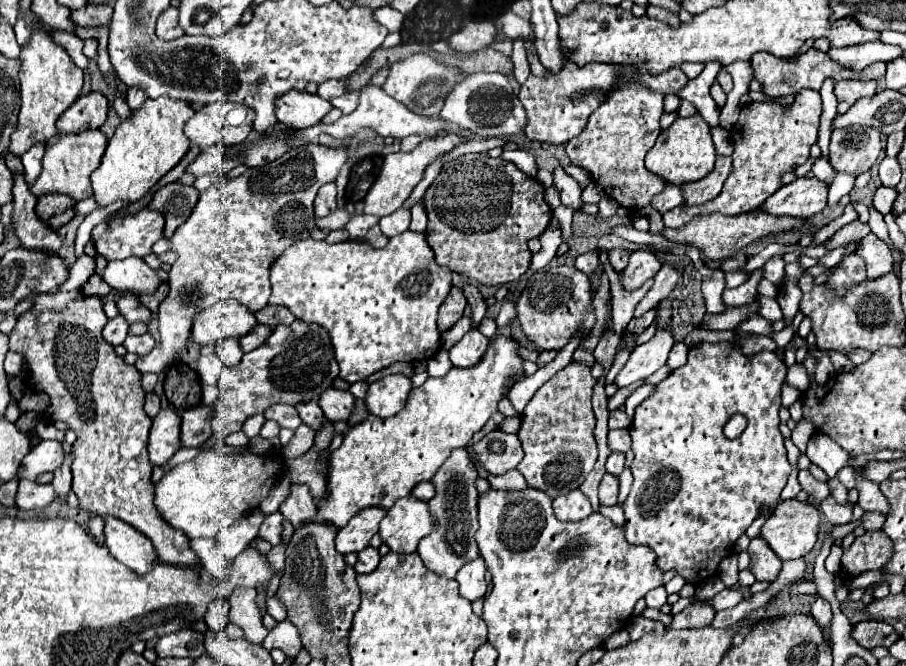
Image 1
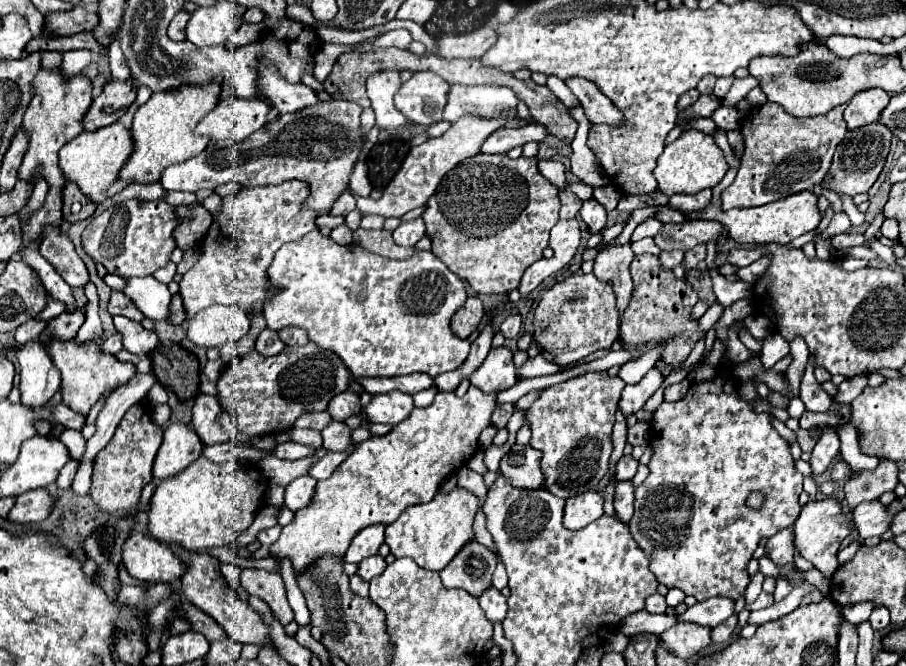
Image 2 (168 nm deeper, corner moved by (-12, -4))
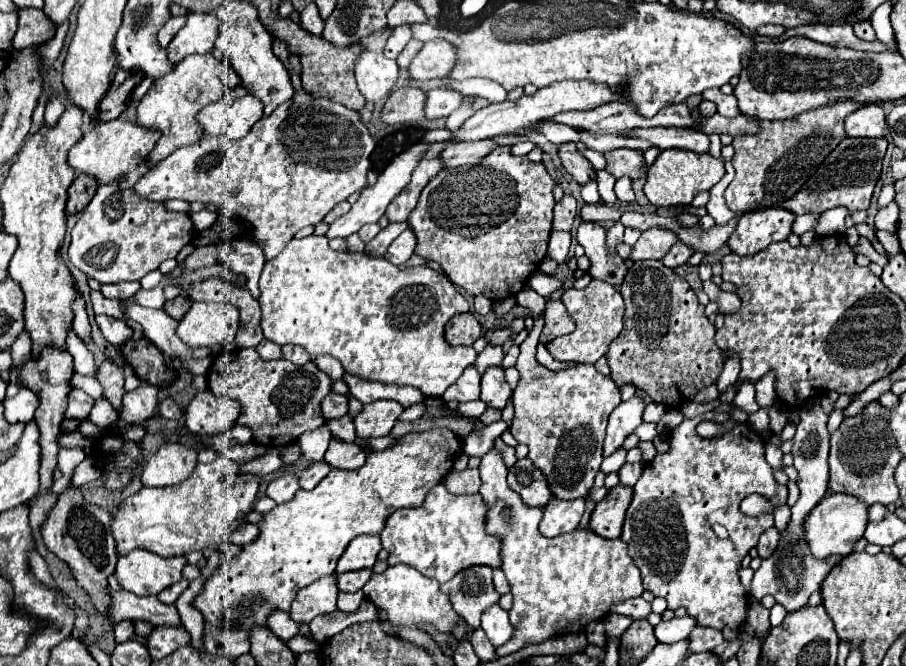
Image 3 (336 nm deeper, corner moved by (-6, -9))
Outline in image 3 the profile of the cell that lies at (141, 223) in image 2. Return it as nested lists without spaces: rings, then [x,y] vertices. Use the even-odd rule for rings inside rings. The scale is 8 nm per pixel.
[[[105,184],[97,188],[95,198],[71,230],[69,260],[101,284],[141,280],[147,272],[157,270],[163,260],[175,258],[191,238],[193,224],[185,212],[169,212],[161,202],[139,198],[135,190],[119,190],[117,184]]]

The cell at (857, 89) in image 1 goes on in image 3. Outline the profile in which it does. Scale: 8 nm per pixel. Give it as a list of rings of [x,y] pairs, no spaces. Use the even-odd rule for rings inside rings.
[[[865,104],[863,108],[853,110],[845,118],[845,134],[853,138],[883,136],[885,134],[885,112],[881,104]]]

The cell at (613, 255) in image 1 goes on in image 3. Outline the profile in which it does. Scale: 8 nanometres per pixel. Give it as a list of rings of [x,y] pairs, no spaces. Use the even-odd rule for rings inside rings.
[[[639,260],[629,266],[619,292],[625,300],[623,330],[611,342],[607,352],[611,378],[617,386],[631,382],[637,388],[645,390],[653,402],[659,402],[667,408],[679,408],[701,388],[717,382],[717,376],[723,370],[723,358],[721,350],[715,344],[715,326],[703,314],[705,306],[699,304],[697,294],[691,290],[687,280],[665,268],[661,260]]]

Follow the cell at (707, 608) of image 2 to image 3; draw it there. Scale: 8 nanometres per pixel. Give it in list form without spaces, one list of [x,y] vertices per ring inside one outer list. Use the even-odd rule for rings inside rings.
[[[675,616],[655,626],[655,638],[663,644],[673,644],[673,642],[687,638],[695,626],[697,626],[697,620],[693,620],[691,616],[683,616],[683,618]]]

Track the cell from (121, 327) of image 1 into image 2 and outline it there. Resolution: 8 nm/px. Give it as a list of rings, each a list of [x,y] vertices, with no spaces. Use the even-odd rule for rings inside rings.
[[[115,333],[115,335],[111,335],[111,337],[105,337],[105,341],[103,341],[103,345],[101,345],[101,351],[103,351],[103,353],[109,353],[109,355],[119,353],[121,349],[123,349],[123,343],[121,343],[121,335],[119,335],[119,333]]]

